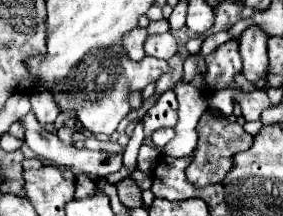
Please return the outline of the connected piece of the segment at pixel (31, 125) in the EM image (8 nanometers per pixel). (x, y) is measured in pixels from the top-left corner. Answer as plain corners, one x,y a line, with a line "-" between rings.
30,111
20,123
26,127
28,147
44,161
66,167
74,173
86,173
92,177
106,177
122,169
122,153
104,153
90,149
76,149
74,145
62,143
54,133
42,129
34,113

